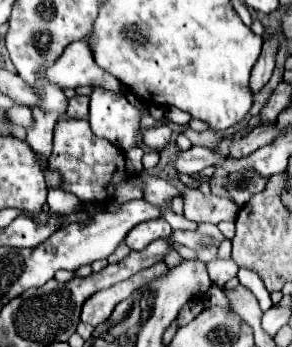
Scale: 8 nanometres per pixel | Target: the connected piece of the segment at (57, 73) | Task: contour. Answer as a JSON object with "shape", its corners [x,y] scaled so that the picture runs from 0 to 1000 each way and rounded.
{"shape":[[[291,115],[236,127],[202,161],[202,173],[175,196],[161,196],[154,219],[161,231],[175,231],[175,242],[202,248],[209,259],[271,248],[353,248],[394,271],[421,271],[414,236],[387,231],[380,213],[332,196]]]}

